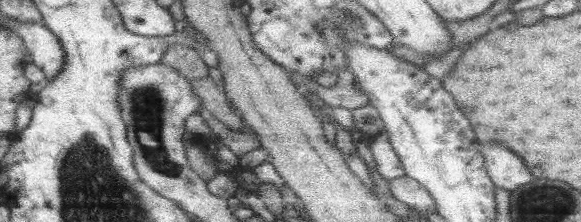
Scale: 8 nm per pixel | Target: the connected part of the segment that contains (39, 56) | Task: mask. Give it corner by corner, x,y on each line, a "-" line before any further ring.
20,22
16,32
25,41
33,63
46,73
46,81
52,81
64,71
66,50
61,39
42,22

